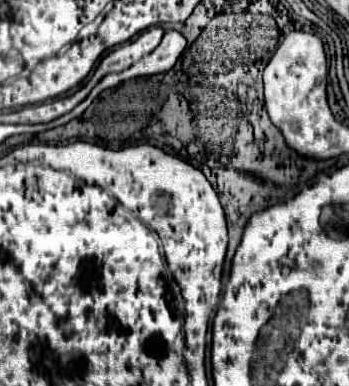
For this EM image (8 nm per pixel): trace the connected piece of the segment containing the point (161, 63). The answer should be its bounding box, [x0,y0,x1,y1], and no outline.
[83,29,187,107]

